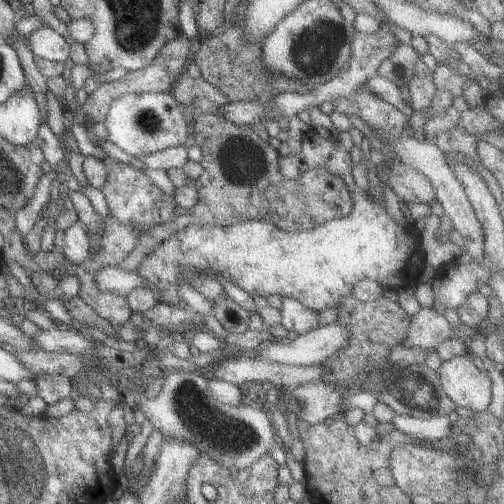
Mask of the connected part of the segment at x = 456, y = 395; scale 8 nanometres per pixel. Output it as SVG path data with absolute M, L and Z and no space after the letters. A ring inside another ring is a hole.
M469 354L445 360L435 371L441 390L457 407L473 412L488 410L492 381L488 373L476 367Z

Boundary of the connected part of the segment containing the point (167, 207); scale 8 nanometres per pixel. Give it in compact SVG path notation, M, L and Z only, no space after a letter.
M105 157L103 161L107 170L107 182L101 190L108 204L109 214L113 218L132 224L140 232L148 232L157 225L176 218L174 208L177 204L174 199L156 186L141 170L131 167L126 162L121 163L113 157Z

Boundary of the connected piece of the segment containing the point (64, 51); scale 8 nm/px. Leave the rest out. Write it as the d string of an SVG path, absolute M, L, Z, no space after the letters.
M46 24L32 31L29 39L30 50L35 58L65 63L70 58L68 40Z

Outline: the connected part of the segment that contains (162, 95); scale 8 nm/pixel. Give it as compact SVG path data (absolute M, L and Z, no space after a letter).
M140 92L116 98L103 119L108 130L107 140L133 158L184 144L188 138L189 124L180 113L178 104L179 100L169 92Z

